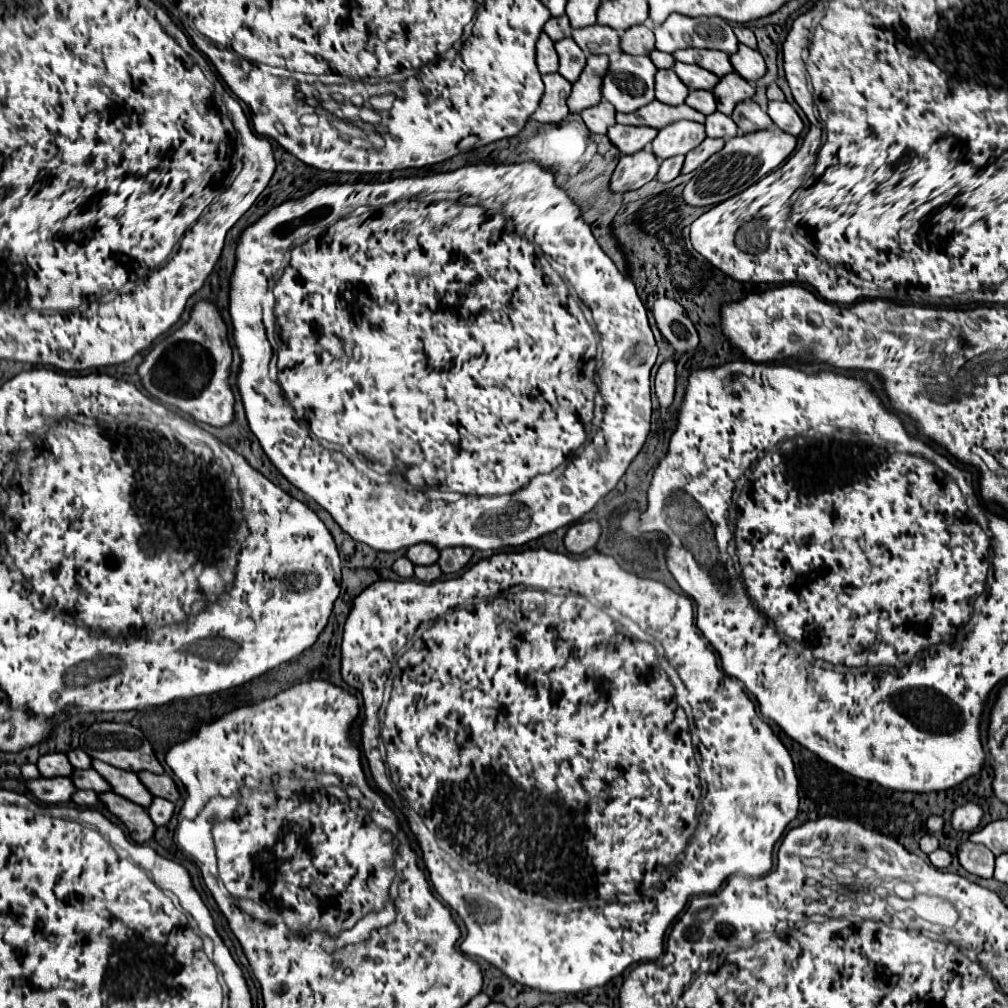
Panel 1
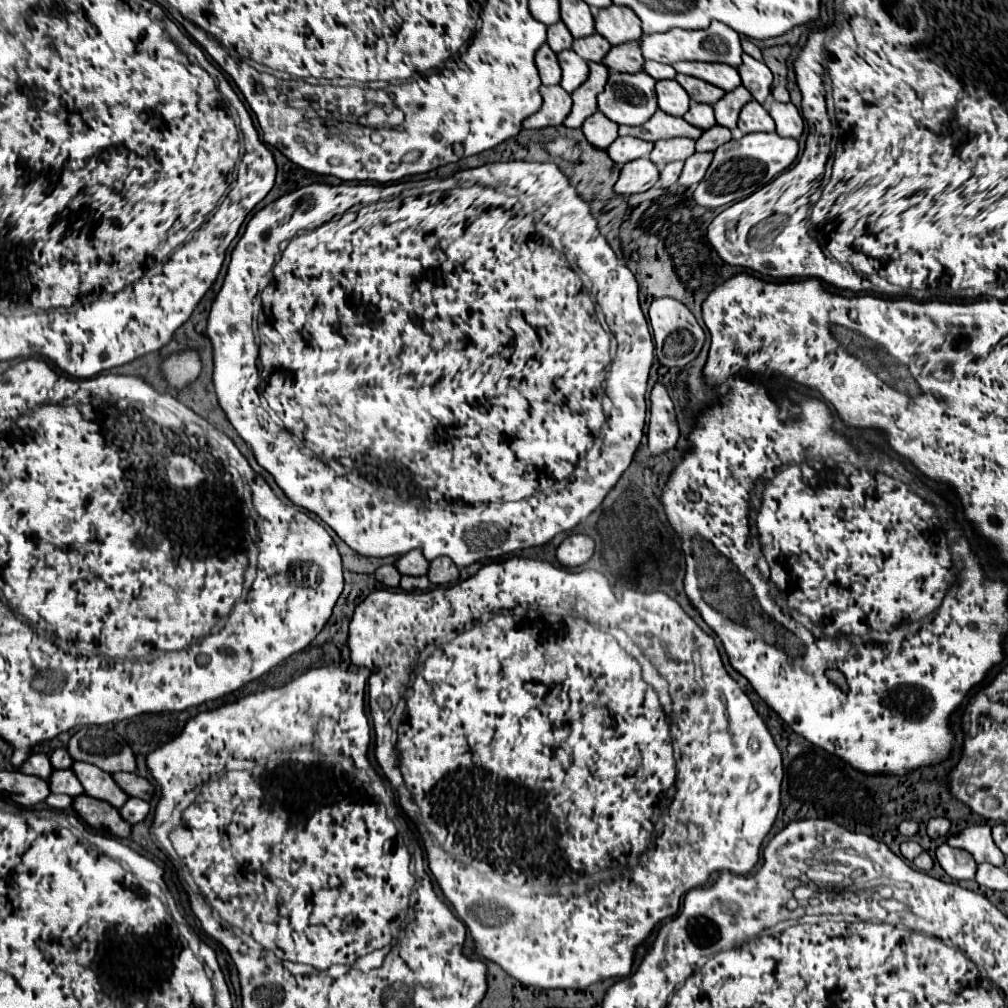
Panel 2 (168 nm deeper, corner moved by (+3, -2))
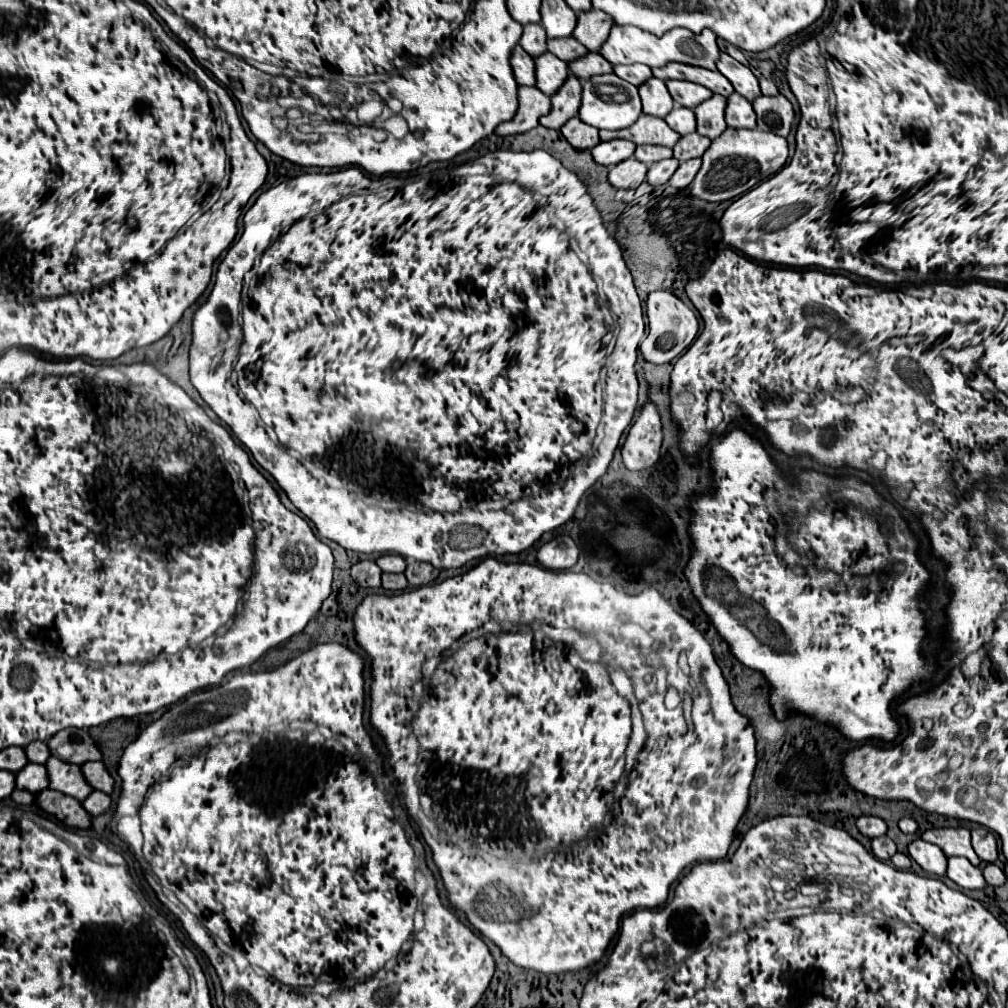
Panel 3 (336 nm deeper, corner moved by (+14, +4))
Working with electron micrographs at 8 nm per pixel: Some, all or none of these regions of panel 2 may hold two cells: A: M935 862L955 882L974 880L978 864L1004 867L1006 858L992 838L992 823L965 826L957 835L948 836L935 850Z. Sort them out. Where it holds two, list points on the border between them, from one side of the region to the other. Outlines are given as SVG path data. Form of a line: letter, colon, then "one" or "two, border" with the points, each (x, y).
A: two, border (945, 843), (953, 847), (963, 848), (978, 863)

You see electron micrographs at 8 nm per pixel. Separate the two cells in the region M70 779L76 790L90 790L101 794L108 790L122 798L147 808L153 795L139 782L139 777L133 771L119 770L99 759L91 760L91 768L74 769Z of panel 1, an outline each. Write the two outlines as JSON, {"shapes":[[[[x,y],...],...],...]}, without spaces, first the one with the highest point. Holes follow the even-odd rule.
{"shapes":[[[[99,759],[91,760],[91,768],[95,769],[98,775],[102,775],[112,793],[144,808],[151,803],[154,796],[139,782],[139,777],[133,771],[119,770],[118,767],[112,767]]],[[[93,768],[74,769],[70,779],[76,790],[90,790],[95,794],[101,794],[110,790],[107,782],[104,782],[102,775],[98,775]]]]}

